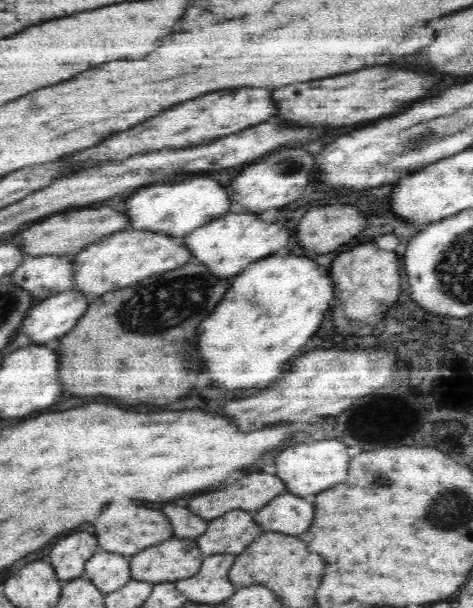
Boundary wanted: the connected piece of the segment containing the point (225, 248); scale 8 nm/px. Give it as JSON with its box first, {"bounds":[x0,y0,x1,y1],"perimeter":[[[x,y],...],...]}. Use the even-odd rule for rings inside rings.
{"bounds":[182,213,292,277],"perimeter":[[[229,213],[206,225],[194,229],[188,235],[182,237],[188,252],[192,252],[192,261],[204,263],[206,268],[218,277],[232,277],[238,275],[242,269],[246,269],[254,259],[276,254],[286,241],[292,230],[284,226],[284,223],[270,223],[262,221],[258,214],[246,213]]]}

